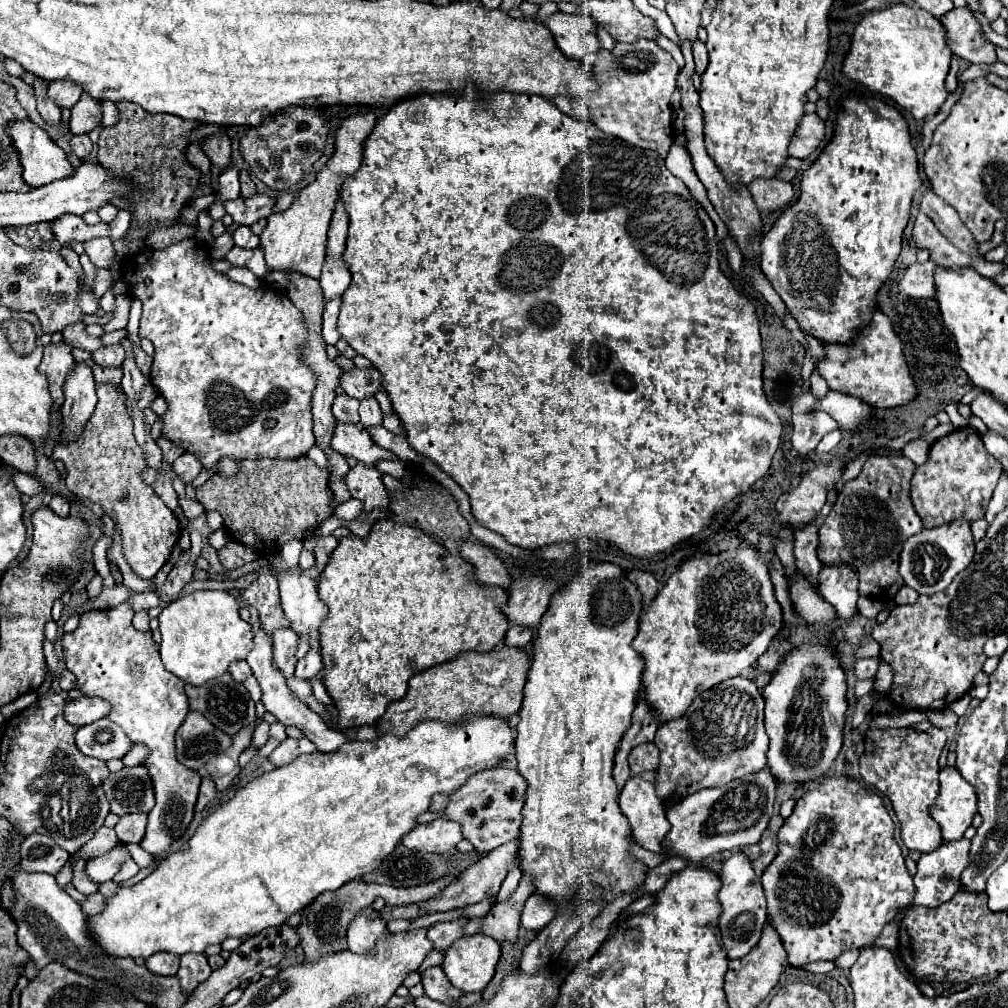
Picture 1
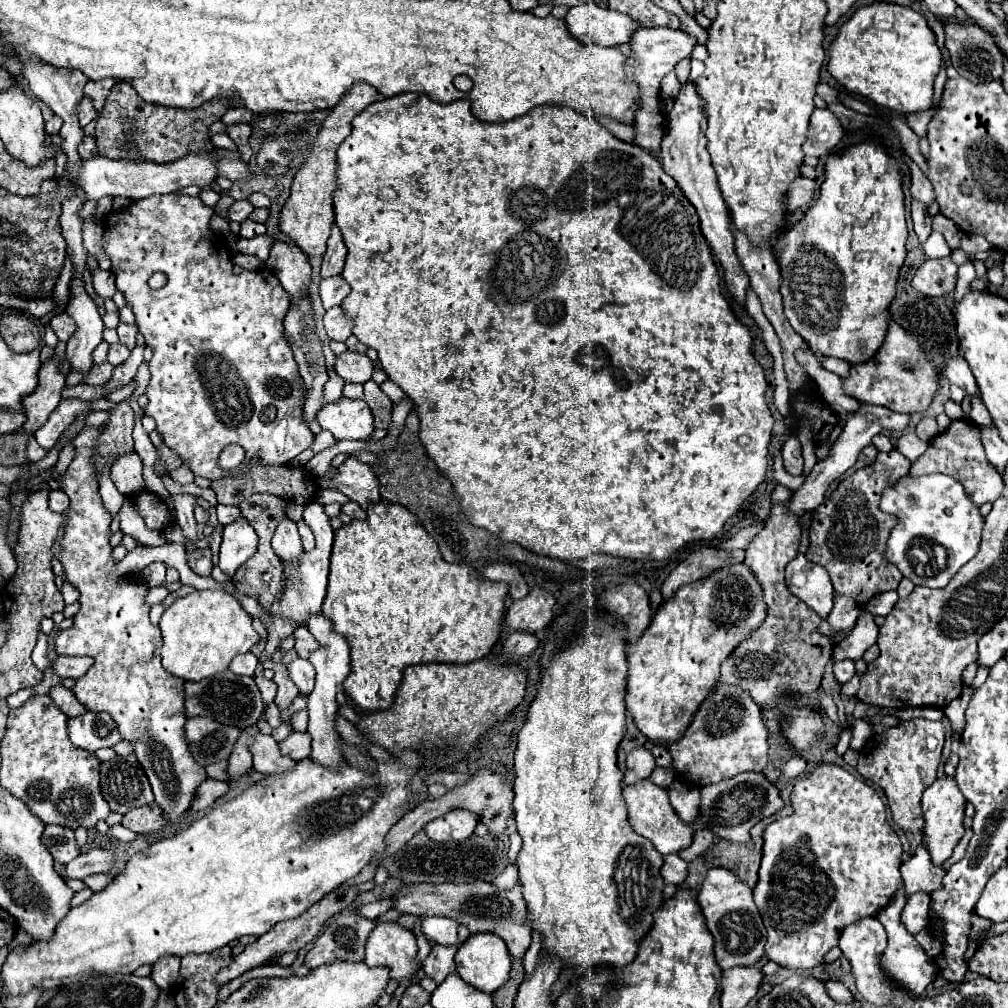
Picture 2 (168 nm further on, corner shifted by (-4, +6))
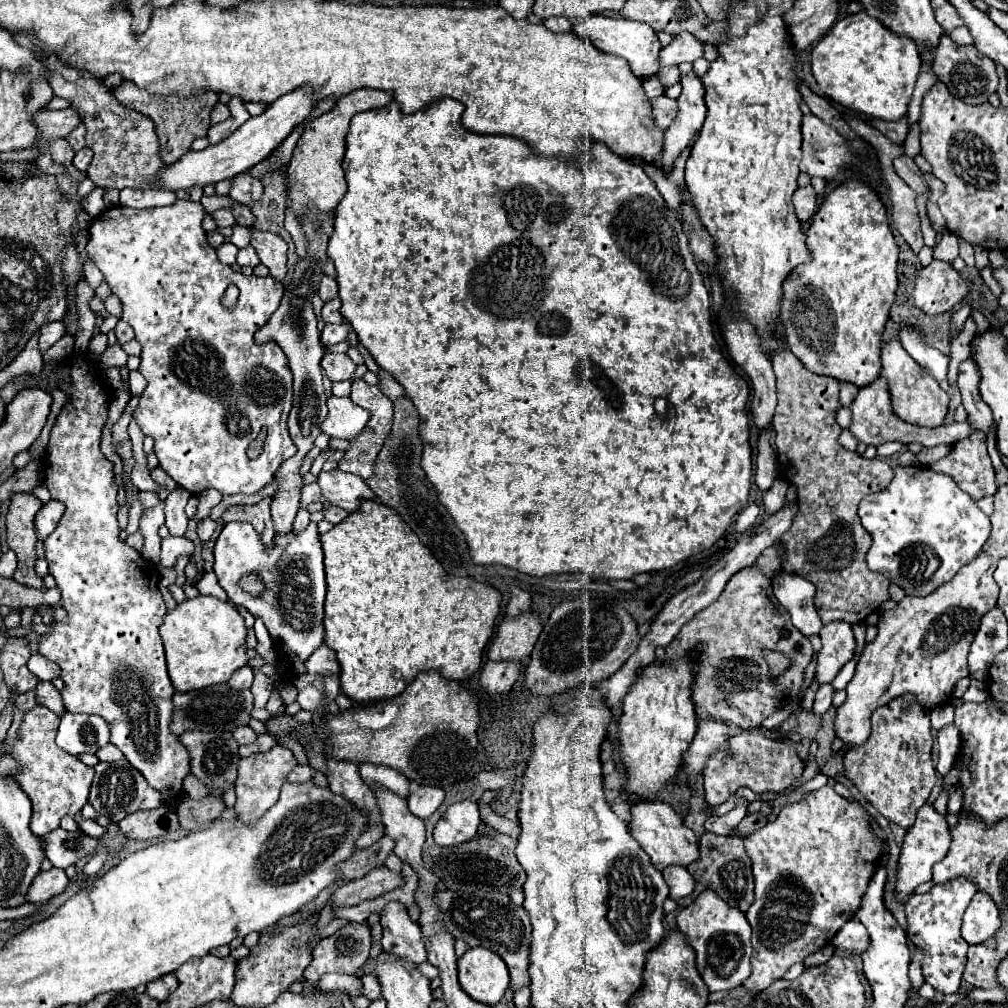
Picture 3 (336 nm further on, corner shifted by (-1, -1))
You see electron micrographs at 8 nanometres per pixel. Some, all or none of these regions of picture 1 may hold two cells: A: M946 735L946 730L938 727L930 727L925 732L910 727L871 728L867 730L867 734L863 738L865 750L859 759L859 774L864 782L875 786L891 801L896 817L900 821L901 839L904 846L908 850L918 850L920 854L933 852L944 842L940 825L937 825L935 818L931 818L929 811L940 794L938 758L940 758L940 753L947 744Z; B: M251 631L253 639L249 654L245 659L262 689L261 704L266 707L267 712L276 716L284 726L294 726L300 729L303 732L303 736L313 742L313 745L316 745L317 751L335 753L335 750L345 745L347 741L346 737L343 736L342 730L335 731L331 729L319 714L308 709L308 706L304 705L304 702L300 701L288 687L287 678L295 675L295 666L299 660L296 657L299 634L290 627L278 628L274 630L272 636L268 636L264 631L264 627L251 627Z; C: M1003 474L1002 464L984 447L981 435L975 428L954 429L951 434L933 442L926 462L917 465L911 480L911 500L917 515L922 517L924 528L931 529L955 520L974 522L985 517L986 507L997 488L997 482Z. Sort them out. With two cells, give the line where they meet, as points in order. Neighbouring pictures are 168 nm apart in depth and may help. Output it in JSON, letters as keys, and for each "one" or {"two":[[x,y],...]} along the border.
{"A":"one","B":{"two":[[271,636],[274,665],[286,678]]},"C":"one"}

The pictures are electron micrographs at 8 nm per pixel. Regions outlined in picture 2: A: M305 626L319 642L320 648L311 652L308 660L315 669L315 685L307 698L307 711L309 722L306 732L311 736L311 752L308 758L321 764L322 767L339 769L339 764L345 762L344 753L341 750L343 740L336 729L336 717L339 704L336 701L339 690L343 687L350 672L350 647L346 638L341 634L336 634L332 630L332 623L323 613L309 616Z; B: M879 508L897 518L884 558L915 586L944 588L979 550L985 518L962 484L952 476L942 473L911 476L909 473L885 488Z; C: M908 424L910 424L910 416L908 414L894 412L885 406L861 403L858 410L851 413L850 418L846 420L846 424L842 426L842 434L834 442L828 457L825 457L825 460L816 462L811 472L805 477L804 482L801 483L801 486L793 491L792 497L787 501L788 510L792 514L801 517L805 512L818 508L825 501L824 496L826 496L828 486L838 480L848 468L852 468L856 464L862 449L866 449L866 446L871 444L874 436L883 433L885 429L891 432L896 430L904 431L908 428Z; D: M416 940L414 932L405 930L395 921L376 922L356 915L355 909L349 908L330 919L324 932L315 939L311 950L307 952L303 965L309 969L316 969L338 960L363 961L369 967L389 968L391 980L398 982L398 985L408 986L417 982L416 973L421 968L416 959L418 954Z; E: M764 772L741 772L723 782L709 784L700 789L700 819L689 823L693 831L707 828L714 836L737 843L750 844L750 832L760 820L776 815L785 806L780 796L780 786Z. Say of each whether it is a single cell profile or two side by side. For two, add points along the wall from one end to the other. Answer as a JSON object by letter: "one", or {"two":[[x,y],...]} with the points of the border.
{"A":"one","B":"one","C":"one","D":{"two":[[377,922],[367,936],[363,960]]},"E":"one"}

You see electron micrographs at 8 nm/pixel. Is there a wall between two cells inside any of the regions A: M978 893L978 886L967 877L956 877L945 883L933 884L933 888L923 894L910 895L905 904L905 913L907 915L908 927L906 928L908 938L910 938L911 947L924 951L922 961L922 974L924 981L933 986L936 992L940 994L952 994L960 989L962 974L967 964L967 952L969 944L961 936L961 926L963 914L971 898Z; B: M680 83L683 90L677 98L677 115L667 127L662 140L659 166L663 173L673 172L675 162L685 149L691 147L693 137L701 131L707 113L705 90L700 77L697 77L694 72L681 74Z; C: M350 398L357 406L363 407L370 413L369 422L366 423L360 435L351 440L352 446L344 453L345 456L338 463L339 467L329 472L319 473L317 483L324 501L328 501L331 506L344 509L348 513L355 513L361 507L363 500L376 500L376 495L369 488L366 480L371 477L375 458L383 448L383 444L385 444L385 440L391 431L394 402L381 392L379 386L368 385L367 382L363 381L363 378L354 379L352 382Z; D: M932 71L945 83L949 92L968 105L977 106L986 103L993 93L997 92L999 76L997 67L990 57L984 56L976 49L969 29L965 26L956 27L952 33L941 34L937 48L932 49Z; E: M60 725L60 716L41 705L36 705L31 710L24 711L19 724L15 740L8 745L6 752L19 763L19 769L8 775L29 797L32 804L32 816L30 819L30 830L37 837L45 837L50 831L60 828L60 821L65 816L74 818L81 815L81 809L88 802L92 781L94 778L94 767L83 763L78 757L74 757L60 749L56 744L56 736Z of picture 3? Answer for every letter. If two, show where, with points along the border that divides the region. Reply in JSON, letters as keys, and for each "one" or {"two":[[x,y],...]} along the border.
{"A":"one","B":"one","C":{"two":[[337,468],[357,474],[365,480]]},"D":{"two":[[947,34],[959,44],[973,44]]},"E":"one"}

